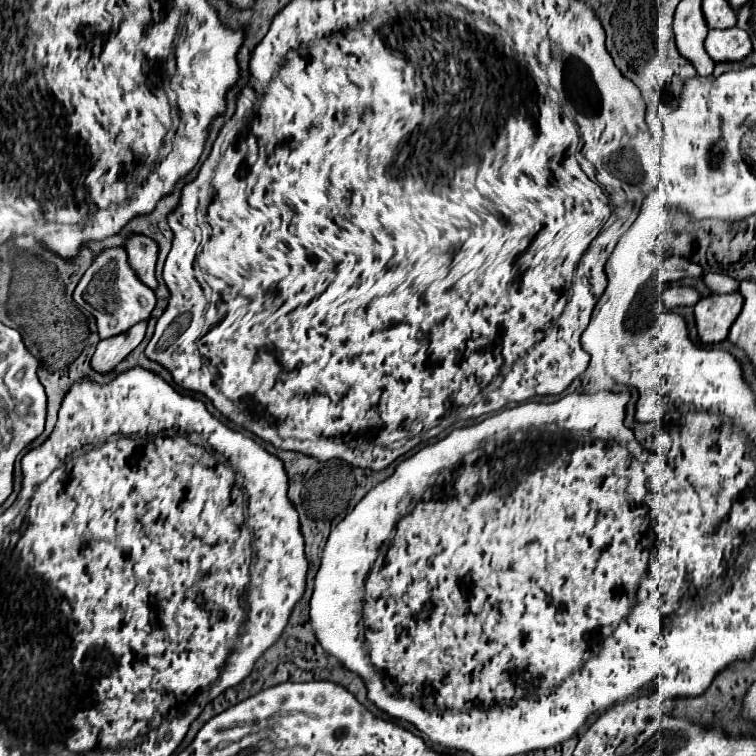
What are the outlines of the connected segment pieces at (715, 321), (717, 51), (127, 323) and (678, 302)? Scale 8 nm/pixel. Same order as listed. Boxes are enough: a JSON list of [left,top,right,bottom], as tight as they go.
[[695,291,743,345],[705,29,751,61],[73,247,155,339],[659,287,701,309]]

